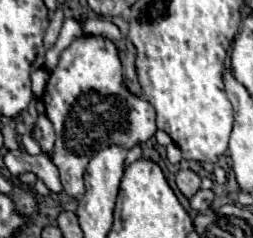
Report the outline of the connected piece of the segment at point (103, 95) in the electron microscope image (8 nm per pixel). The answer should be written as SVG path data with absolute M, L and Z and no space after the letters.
M82 36L76 38L60 56L58 66L50 74L50 80L46 84L42 102L46 106L46 114L56 130L56 142L52 150L52 162L60 170L60 182L64 186L64 194L78 198L84 194L84 170L88 160L102 148L110 144L120 144L124 148L132 148L134 144L140 144L154 136L156 132L156 112L150 106L150 102L134 96L124 84L122 84L122 62L118 58L118 48L112 40L100 38L100 36Z

